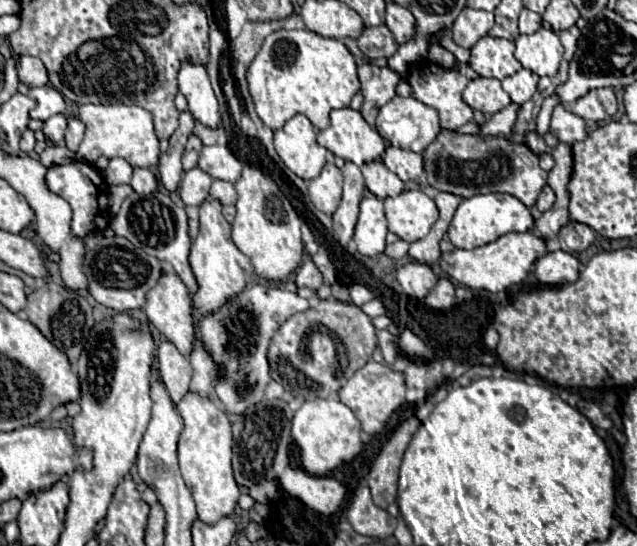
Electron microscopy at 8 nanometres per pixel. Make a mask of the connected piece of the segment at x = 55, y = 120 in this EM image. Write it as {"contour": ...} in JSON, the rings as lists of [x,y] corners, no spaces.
{"contour":[[[52,115],[48,121],[44,121],[44,135],[48,141],[52,143],[62,143],[64,139],[64,133],[66,133],[66,127],[68,127],[68,119],[66,115]]]}

